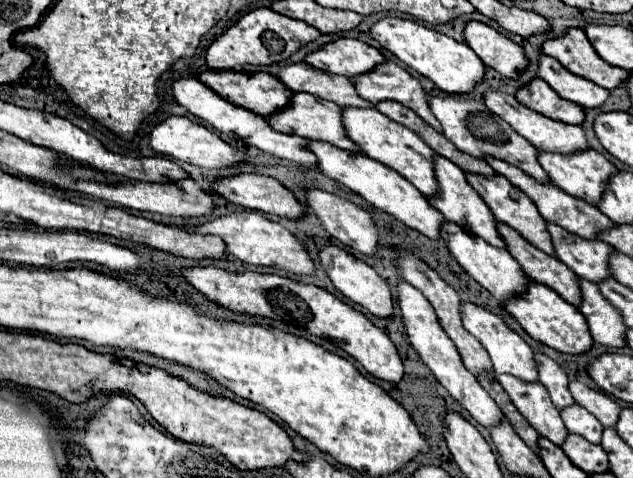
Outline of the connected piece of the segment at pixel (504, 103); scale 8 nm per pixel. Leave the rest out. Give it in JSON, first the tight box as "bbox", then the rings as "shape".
{"bbox":[485,90,589,154],"shape":[[[489,90],[485,94],[485,104],[491,112],[495,112],[497,116],[501,116],[515,132],[519,132],[523,138],[527,138],[531,144],[535,144],[537,150],[541,152],[553,152],[553,154],[575,154],[575,152],[583,152],[589,148],[585,132],[581,126],[569,126],[569,124],[561,124],[561,122],[553,122],[545,116],[541,116],[539,112],[533,112],[529,108],[525,108],[523,104],[517,102],[515,96],[505,94],[505,92],[493,92]]]}

